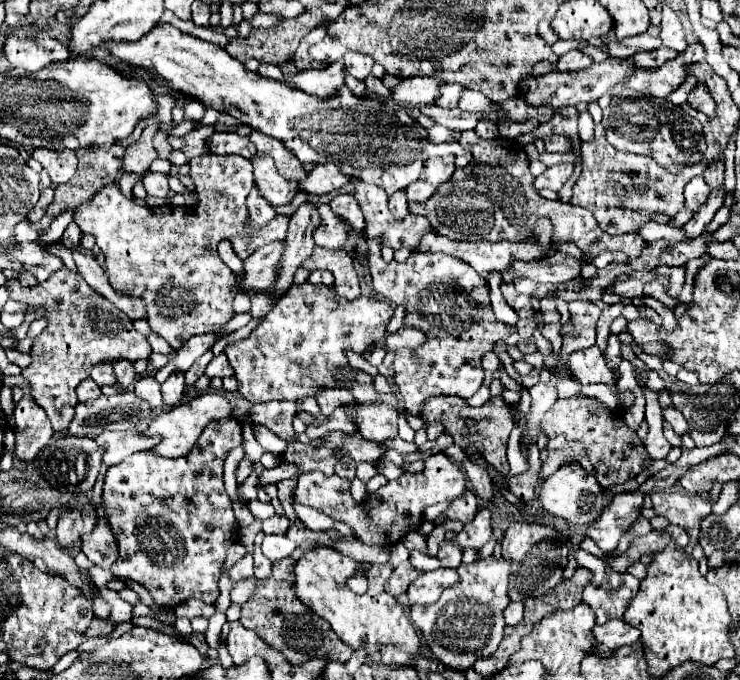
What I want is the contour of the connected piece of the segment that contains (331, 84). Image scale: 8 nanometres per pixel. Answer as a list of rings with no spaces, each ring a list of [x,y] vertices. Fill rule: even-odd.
[[[339,60],[323,70],[305,70],[295,74],[289,86],[295,86],[297,90],[303,90],[305,94],[311,94],[317,98],[329,98],[343,86],[345,74],[347,74],[345,62]]]

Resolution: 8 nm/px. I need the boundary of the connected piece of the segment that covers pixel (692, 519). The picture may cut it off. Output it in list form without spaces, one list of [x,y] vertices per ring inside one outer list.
[[[655,490],[651,492],[651,502],[657,516],[663,516],[665,520],[669,520],[669,524],[681,526],[690,536],[690,545],[698,544],[699,522],[711,513],[711,504],[707,500],[703,500],[701,496]]]

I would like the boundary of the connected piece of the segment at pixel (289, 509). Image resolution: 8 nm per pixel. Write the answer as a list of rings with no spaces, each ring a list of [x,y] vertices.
[[[291,478],[291,480],[283,480],[283,482],[279,482],[277,484],[277,488],[279,488],[279,500],[281,500],[281,506],[285,508],[285,514],[289,516],[289,520],[291,520],[291,524],[295,524],[299,518],[297,518],[297,514],[295,514],[295,510],[293,510],[293,488],[295,488],[295,480],[297,478]]]

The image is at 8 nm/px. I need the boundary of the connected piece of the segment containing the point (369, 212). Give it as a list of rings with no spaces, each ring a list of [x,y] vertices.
[[[355,180],[357,184],[357,192],[355,192],[355,198],[365,214],[365,234],[369,238],[377,238],[381,242],[381,246],[389,246],[393,250],[399,250],[399,248],[409,248],[411,252],[419,246],[419,240],[425,232],[431,230],[431,224],[427,222],[427,218],[423,216],[415,216],[415,214],[409,214],[405,216],[405,220],[397,220],[391,216],[389,208],[387,208],[387,194],[383,188],[379,186],[371,186],[371,184],[365,184],[361,180]]]

